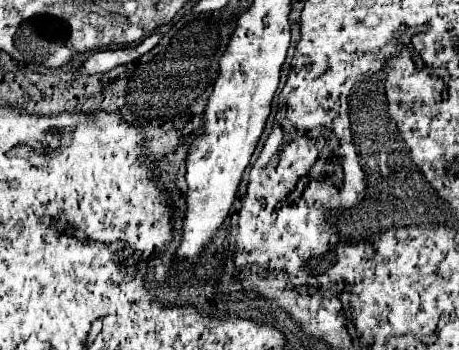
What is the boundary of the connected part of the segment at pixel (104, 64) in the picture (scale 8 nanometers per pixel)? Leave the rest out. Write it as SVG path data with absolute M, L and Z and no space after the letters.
M152 34L143 42L134 47L126 47L126 49L106 49L106 51L98 51L94 55L90 55L84 63L82 71L84 74L92 75L96 73L105 73L110 71L122 63L139 59L142 55L153 49L160 40L159 34Z

